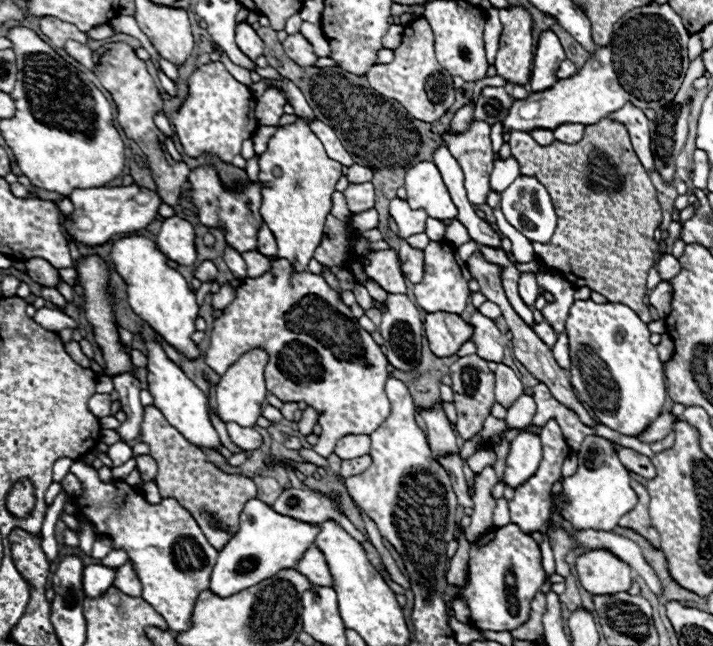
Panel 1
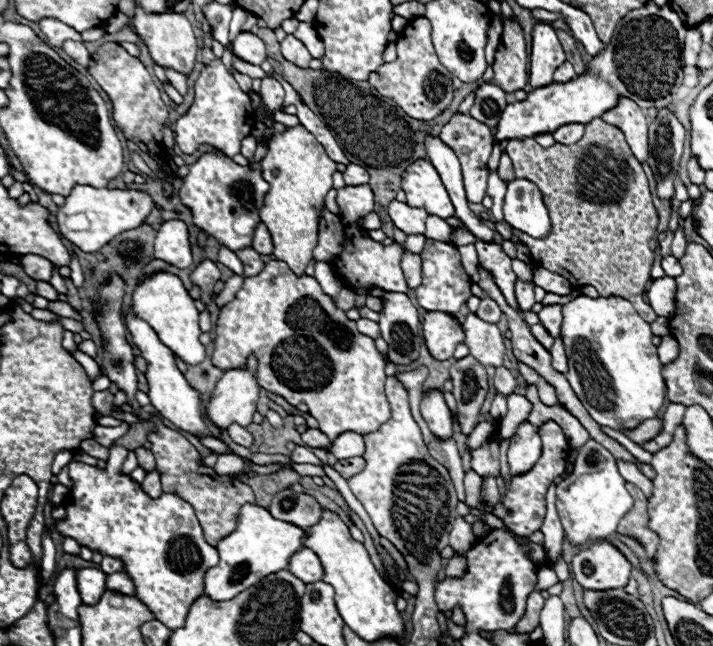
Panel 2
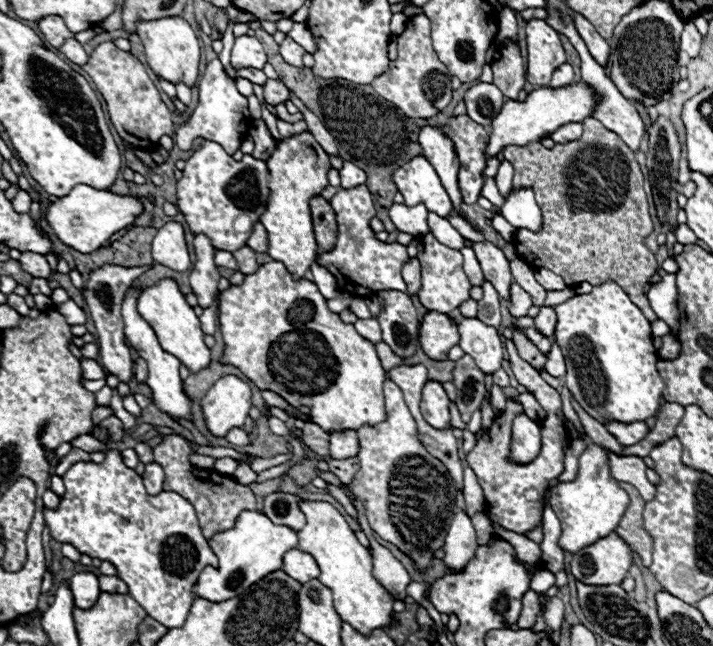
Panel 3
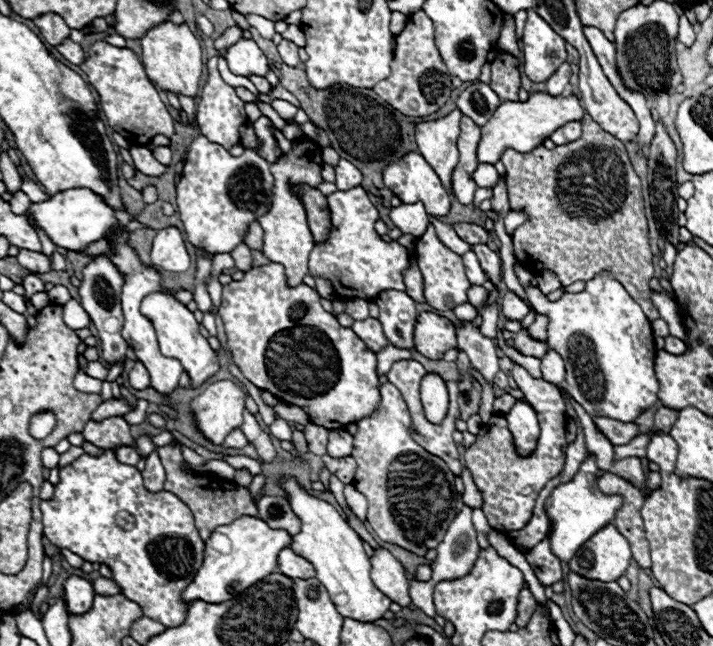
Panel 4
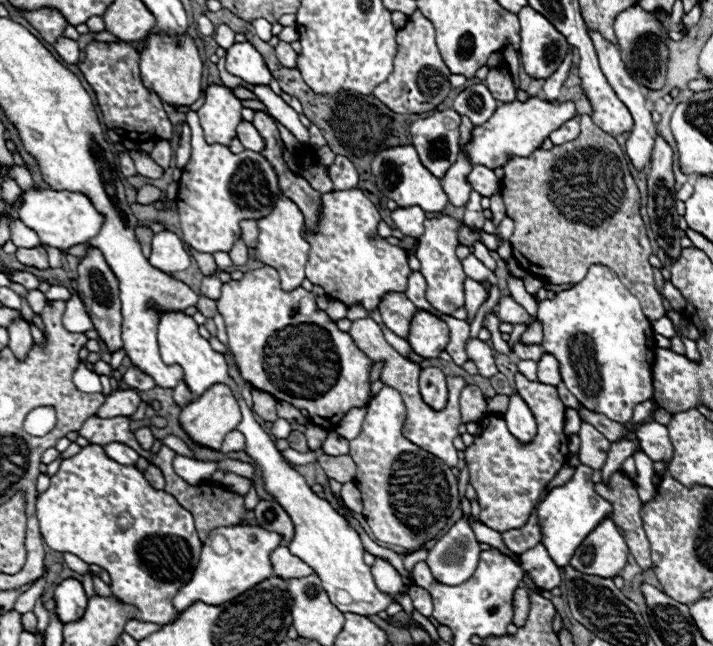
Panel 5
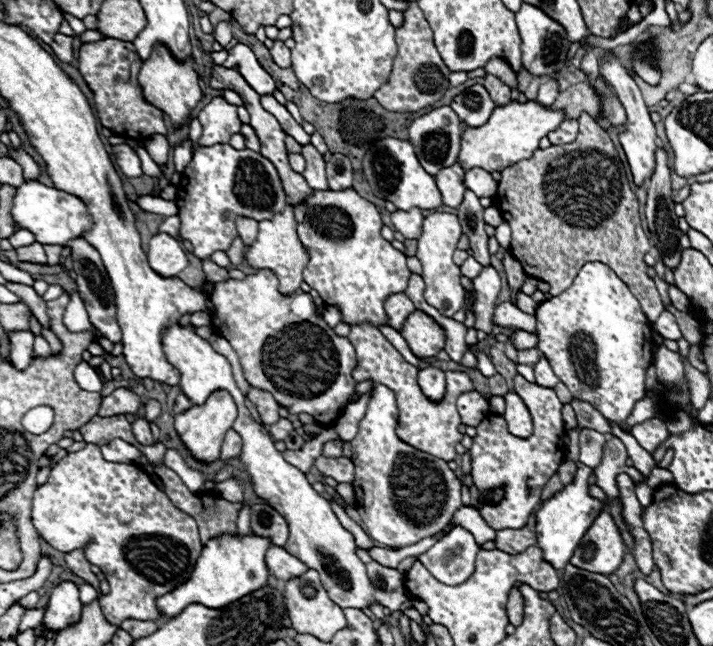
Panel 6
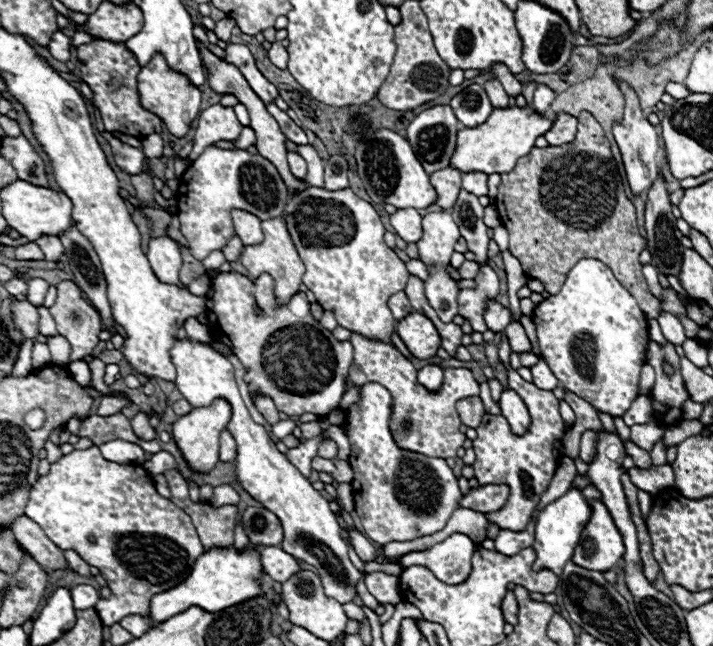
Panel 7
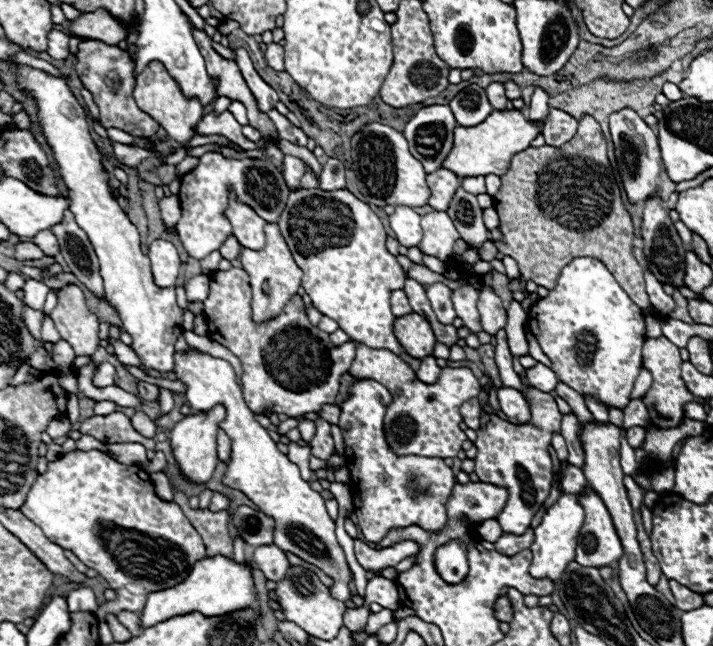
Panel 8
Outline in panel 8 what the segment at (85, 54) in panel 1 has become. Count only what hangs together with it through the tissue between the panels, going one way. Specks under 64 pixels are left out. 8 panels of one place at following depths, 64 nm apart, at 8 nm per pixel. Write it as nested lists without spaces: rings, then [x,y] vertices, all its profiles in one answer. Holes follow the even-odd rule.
[[[52,30],[48,34],[48,54],[56,60],[66,60],[70,56],[70,50],[68,50],[68,40],[70,36],[60,32],[60,30]]]

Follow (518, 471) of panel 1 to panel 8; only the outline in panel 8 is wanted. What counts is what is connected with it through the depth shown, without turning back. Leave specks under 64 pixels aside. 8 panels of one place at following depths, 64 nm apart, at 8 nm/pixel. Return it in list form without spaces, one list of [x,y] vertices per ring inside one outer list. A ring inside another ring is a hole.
[[[498,388],[500,410],[508,416],[508,420],[516,426],[522,426],[530,420],[530,406],[524,396],[514,388]]]

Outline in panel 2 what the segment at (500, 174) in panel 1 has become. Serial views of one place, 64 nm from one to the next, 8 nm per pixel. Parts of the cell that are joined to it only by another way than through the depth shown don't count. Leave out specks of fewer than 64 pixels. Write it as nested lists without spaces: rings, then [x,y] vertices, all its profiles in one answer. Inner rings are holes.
[[[498,170],[490,172],[490,178],[488,178],[488,190],[486,190],[492,198],[504,198],[504,192],[506,192],[506,180],[502,180],[498,176]]]

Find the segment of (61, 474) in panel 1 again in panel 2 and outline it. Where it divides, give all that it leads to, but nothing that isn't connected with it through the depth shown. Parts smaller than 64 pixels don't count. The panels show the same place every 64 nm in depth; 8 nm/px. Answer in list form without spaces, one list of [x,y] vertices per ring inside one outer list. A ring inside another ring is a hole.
[[[60,452],[60,454],[56,454],[56,458],[54,458],[54,464],[52,464],[52,474],[56,476],[64,466],[68,466],[72,462],[72,454],[70,452]]]

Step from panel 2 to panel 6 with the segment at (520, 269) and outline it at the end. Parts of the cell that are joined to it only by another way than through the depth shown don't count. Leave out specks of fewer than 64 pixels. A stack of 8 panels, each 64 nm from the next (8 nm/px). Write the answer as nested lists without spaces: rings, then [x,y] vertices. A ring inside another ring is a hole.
[[[588,262],[568,290],[558,294],[558,298],[538,304],[536,320],[538,350],[552,362],[552,370],[556,370],[560,382],[566,384],[574,398],[592,404],[608,420],[622,424],[630,416],[634,404],[646,398],[646,368],[652,364],[654,348],[650,320],[642,314],[628,286],[602,262]]]

